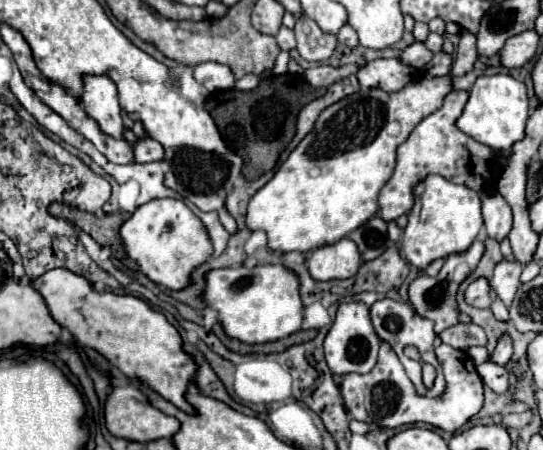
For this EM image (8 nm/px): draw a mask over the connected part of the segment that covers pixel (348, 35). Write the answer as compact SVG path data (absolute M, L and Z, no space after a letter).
M343 25L343 27L341 27L341 31L337 33L337 39L339 39L339 43L343 43L343 45L349 45L349 47L355 47L355 45L359 45L359 41L357 41L357 35L355 35L355 31L353 31L353 27L351 27L351 25Z

